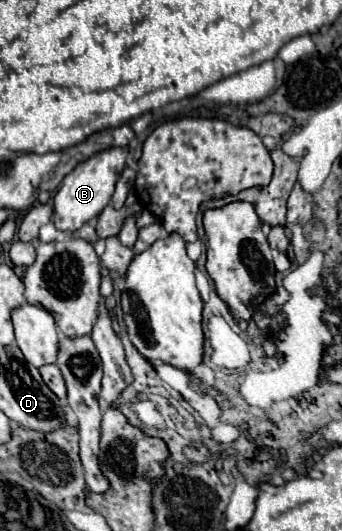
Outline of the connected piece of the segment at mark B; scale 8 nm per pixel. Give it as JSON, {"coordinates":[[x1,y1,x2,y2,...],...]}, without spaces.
{"coordinates":[[106,149,90,159,82,161,72,173,68,173,60,185,60,189,54,195,54,225,60,231,78,231,84,223,88,223,92,217,98,217,102,209,110,203,114,185,126,165,128,149]]}

